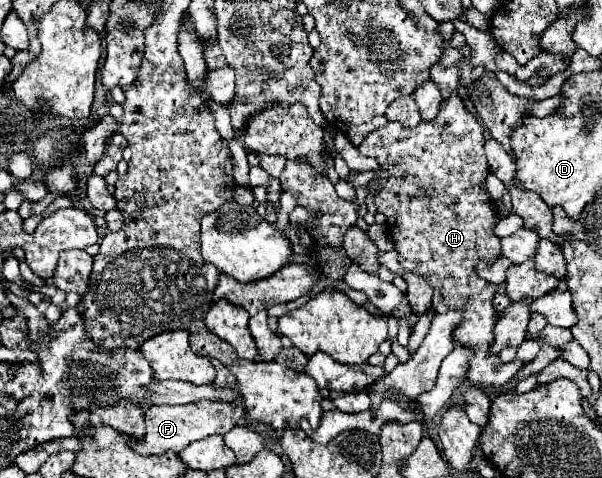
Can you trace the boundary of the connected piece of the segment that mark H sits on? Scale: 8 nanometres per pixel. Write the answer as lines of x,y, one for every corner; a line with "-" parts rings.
452,93
450,99
442,101
440,113
430,123
420,123
416,127
402,127
398,123
388,123
374,133
366,137
358,145
358,151
362,155
376,157
376,161
382,167
388,167
390,179
388,183
376,193
374,205
378,211
388,217
388,231
394,241
394,247
398,251
400,263
404,269
424,277
434,295
432,295
432,307
436,313
446,311
462,311
462,321
454,329
454,337
468,347
474,349
474,355
470,357
470,371
468,381
478,387
500,387
506,381
510,381
526,363
500,363
494,355
488,355
488,349
492,345
492,335
480,335
480,331
494,331
494,307
492,297
496,293
496,285
478,277
474,273
478,261
496,261
500,255
500,239
492,233
496,219
492,211
492,199
482,189
484,177
490,173
488,161
484,155
484,131
480,121
466,111
462,99
458,93

